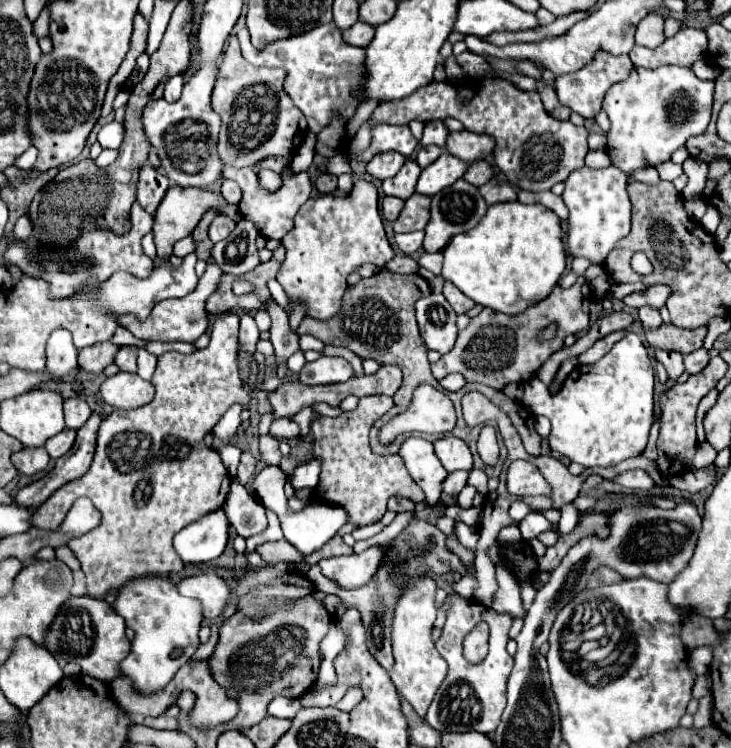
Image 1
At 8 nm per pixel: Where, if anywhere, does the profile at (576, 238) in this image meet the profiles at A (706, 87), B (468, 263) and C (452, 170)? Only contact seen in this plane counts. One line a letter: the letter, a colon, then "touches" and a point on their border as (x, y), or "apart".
A: touches (617, 168)
B: touches (564, 245)
C: apart

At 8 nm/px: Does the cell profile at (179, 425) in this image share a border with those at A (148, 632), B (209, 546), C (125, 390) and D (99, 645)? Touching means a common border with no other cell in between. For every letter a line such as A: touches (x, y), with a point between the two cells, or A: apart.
A: touches (140, 576)
B: touches (184, 528)
C: touches (143, 405)
D: touches (94, 597)

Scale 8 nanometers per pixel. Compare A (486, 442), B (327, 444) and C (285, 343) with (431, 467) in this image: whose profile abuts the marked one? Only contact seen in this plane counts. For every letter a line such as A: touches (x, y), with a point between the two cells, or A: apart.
A: apart
B: touches (411, 475)
C: apart

